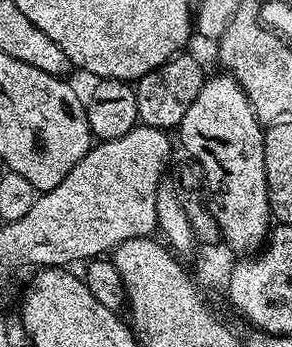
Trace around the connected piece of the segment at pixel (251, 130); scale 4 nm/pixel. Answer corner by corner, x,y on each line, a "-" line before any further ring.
230,75
222,76
204,80
197,99
181,119
177,136
205,178
207,209
217,219
220,238
239,253
235,255
254,255
262,250
273,228
265,175
265,129
238,81

